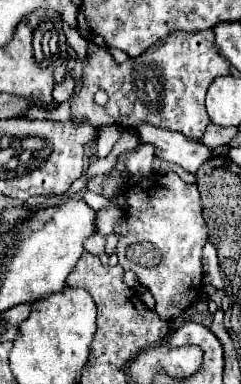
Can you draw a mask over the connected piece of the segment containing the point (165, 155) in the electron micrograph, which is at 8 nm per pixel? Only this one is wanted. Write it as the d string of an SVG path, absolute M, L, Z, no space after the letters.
M146 123L138 125L136 129L140 133L140 141L154 143L156 157L182 165L190 173L196 173L202 167L202 163L206 163L210 159L212 151L206 149L206 145L202 145L198 141L190 141L188 137L184 137L178 131L160 129L160 127L146 125Z

